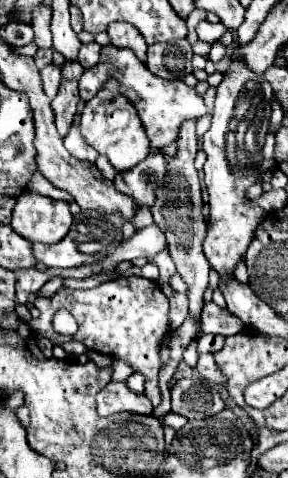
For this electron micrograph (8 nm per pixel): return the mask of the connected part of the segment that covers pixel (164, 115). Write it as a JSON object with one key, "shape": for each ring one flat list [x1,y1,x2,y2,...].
{"shape":[[112,45,102,47,100,61,82,73,80,77,80,97,82,101,90,101,96,97,100,89,104,89,106,81,116,79,120,83,118,93,124,95,128,101,132,101,134,109,138,111,138,117,148,133,150,147,160,149,176,141,176,133,180,125,188,119,200,119,206,115,206,105,202,97,194,91,194,87,188,87,184,81,168,81,162,77,156,77,130,49,116,49]]}

